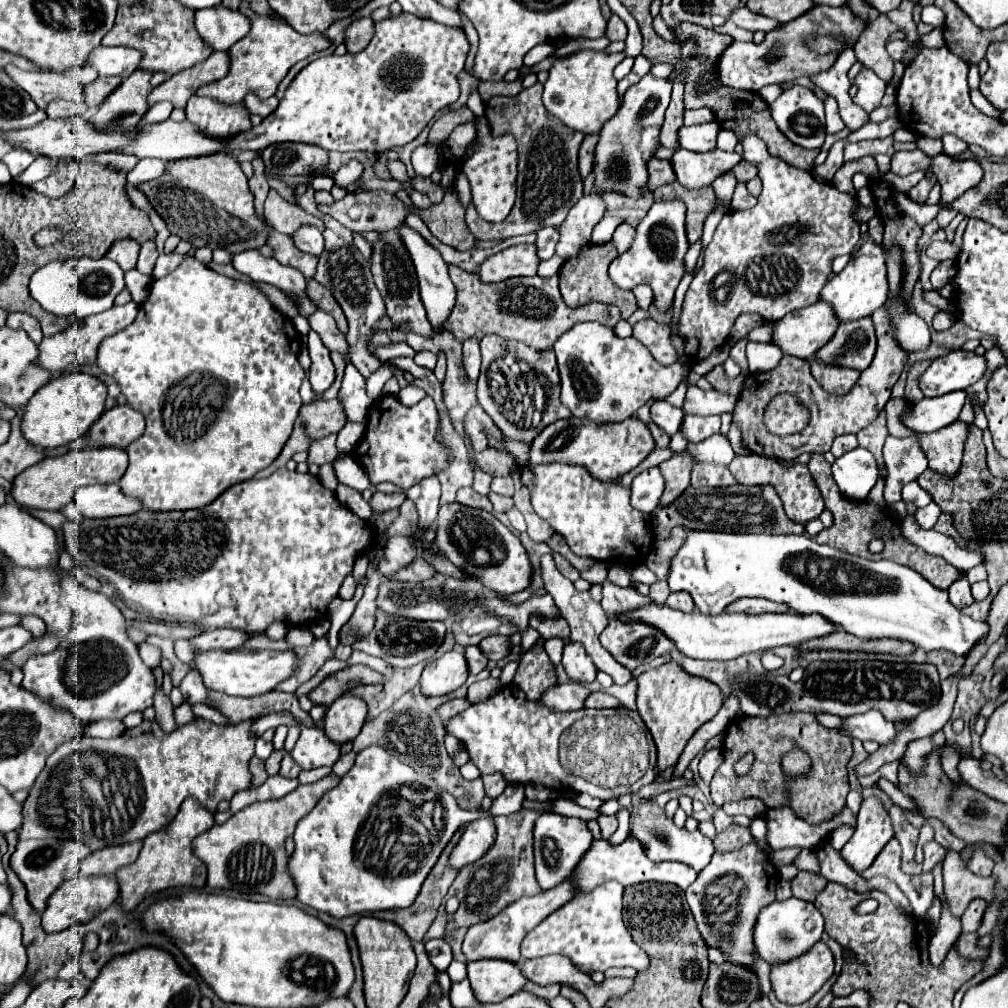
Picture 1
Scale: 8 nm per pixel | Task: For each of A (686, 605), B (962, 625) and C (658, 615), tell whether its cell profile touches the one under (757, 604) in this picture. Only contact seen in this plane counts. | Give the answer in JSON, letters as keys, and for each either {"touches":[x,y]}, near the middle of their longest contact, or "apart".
{"A":"apart","B":{"touches":[760,597]},"C":{"touches":[756,613]}}

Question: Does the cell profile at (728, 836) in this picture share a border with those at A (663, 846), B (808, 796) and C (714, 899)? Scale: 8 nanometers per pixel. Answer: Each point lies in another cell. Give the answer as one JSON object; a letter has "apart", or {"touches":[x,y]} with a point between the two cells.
{"A":{"touches":[713,844]},"B":"apart","C":{"touches":[734,849]}}

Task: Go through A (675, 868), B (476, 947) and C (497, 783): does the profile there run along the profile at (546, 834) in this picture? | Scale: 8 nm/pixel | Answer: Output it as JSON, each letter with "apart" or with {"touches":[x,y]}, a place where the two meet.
{"A":{"touches":[581,859]},"B":{"touches":[557,885]},"C":"apart"}

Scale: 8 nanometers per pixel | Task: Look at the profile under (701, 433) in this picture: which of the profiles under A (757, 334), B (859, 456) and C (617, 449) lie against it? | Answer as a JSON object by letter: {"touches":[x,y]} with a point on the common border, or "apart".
{"A":"apart","B":"apart","C":"apart"}

